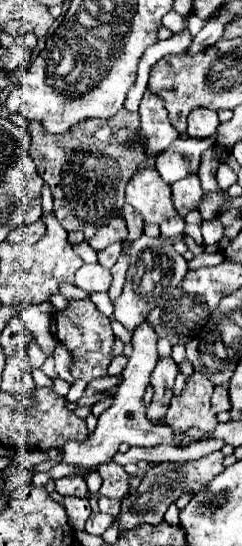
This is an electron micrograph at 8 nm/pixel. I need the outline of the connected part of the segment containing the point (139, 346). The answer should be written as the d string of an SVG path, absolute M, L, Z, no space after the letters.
M142 322L134 332L132 332L132 354L130 354L130 362L126 366L126 370L122 372L124 382L118 386L116 394L114 394L114 402L108 410L104 410L104 414L98 418L98 426L96 432L92 436L88 436L82 444L78 442L66 442L64 444L64 462L68 464L84 464L84 466L94 466L94 464L104 464L108 462L118 446L122 442L130 444L130 446L158 446L158 444L186 444L184 436L172 436L174 432L170 432L170 426L166 424L150 424L146 420L146 408L142 404L142 396L146 386L150 384L150 376L152 370L158 362L158 352L156 352L156 342L158 342L158 334L154 330L154 326L150 322Z

